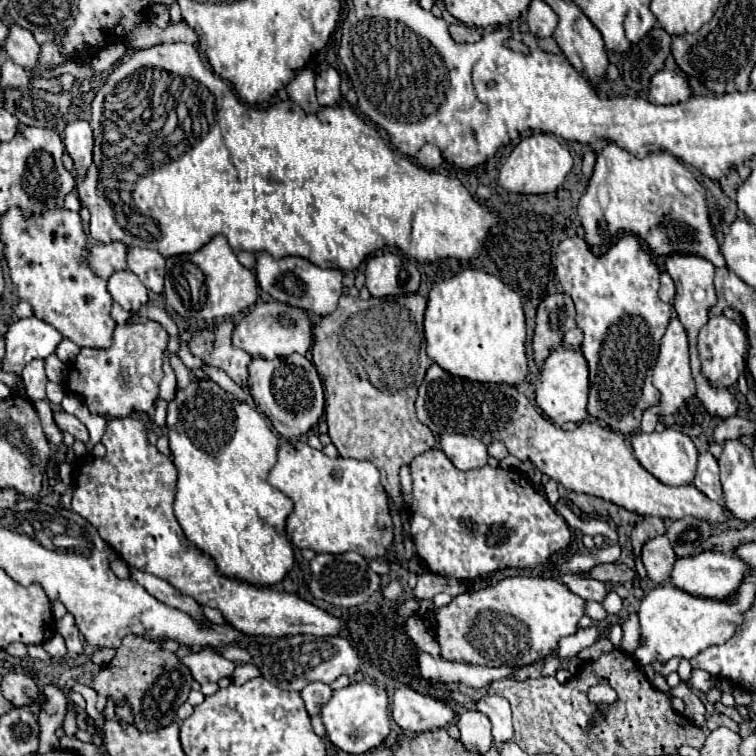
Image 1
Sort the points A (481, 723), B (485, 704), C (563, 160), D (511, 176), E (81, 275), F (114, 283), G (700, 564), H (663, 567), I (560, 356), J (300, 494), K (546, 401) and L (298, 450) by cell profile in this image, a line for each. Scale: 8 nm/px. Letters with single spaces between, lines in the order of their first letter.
A
B
C D
E
F
G
H
I K
J L

